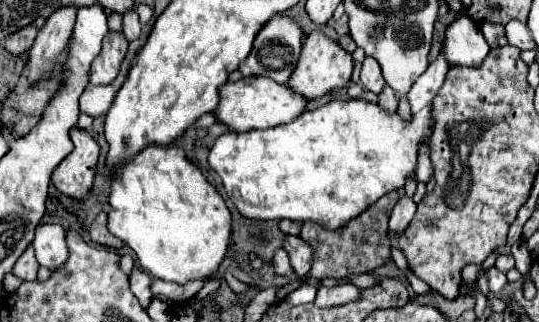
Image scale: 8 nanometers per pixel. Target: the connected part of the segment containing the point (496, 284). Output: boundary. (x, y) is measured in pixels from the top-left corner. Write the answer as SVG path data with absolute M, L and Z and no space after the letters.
M490 268L488 278L490 278L490 290L492 290L492 294L502 294L502 290L508 286L506 274L500 272L498 268Z

